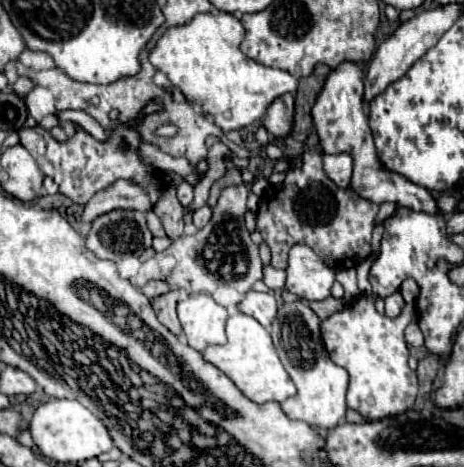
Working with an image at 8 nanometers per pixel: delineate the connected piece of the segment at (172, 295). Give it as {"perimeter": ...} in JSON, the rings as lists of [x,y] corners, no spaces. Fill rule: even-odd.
{"perimeter":[[[170,290],[166,294],[160,294],[152,298],[152,308],[158,316],[158,320],[176,336],[182,334],[182,326],[176,316],[176,304],[178,304],[178,290]]]}

